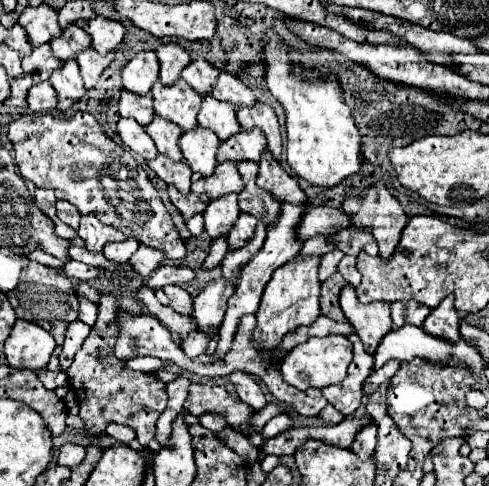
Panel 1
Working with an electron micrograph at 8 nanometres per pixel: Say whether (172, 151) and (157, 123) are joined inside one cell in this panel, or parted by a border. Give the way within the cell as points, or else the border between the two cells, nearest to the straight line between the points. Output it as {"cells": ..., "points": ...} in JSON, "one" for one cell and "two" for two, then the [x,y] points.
{"cells":"one","points":[[171,138]]}

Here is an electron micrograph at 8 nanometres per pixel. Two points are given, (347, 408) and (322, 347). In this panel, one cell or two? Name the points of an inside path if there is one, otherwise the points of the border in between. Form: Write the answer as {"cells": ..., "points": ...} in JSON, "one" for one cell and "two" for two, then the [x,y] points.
{"cells":"two","points":[[322,389],[331,384],[340,384],[347,377],[348,367],[353,363],[353,347],[346,336]]}

